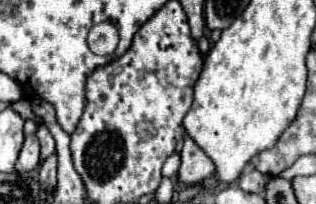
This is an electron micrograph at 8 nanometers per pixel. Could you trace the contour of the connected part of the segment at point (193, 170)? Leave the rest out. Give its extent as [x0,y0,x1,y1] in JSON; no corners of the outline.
[178,136,216,184]

